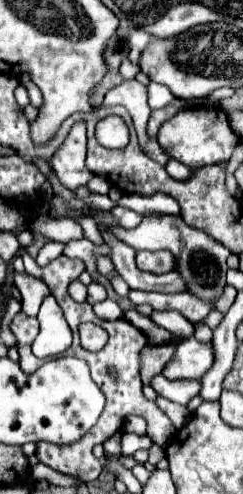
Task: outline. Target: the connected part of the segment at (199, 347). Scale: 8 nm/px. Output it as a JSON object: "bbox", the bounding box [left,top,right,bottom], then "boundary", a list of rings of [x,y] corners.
{"bbox":[163,338,215,380],"boundary":[[[185,338],[177,342],[173,358],[163,368],[163,376],[169,380],[201,378],[215,362],[215,352],[211,342],[199,342],[197,338]]]}

